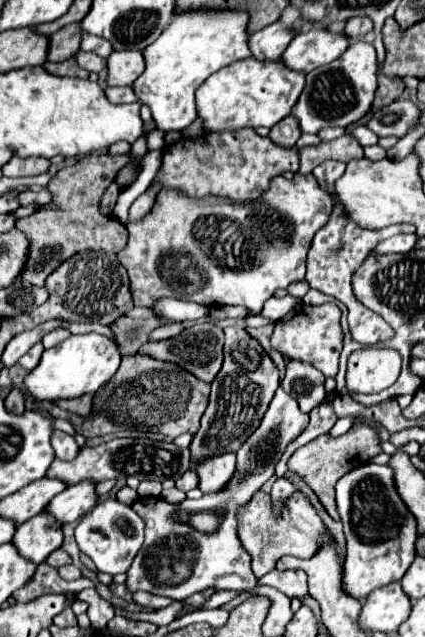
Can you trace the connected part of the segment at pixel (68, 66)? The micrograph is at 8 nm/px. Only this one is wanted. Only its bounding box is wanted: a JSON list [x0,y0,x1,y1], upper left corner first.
[44,59,88,77]

